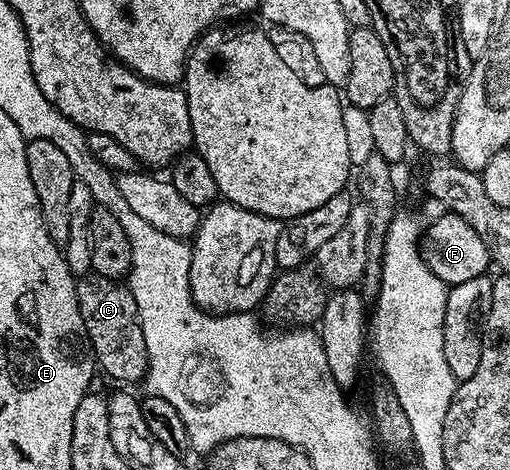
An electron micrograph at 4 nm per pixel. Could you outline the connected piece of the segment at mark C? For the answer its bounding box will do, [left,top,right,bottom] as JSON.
[76,273,148,385]

